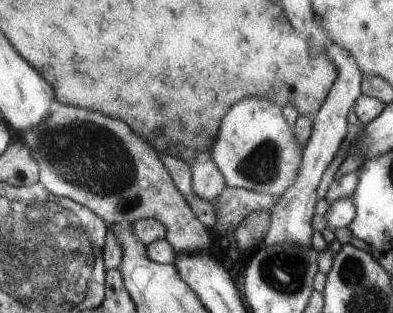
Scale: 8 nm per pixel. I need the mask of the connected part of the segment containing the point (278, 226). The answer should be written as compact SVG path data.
M335 42L328 43L326 56L338 68L337 77L328 91L324 104L312 117L312 132L302 149L302 165L299 166L297 177L272 207L270 226L262 239L265 245L272 246L273 244L290 241L301 244L303 249L305 246L312 246L311 237L314 230L311 228L311 221L318 201L317 187L321 177L323 177L323 173L325 173L325 169L335 159L341 143L347 137L347 124L349 121L347 113L352 111L355 100L362 95L362 71L355 58L352 58L352 55L345 48Z

